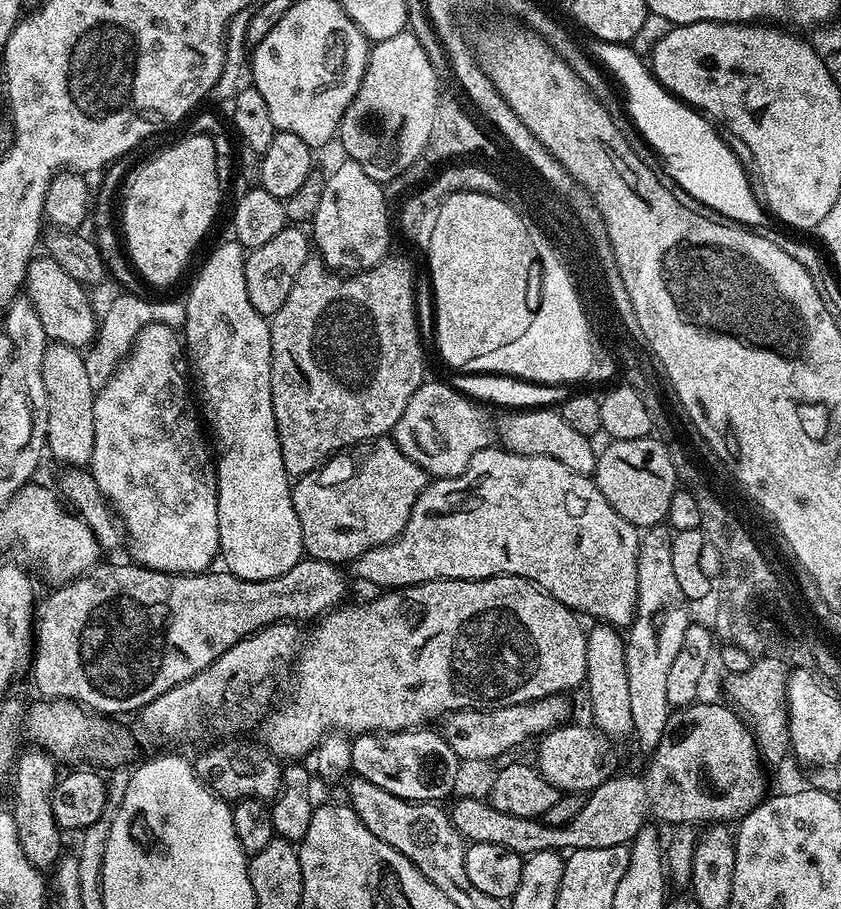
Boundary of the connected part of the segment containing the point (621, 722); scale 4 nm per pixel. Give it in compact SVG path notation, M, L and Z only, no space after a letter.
M593 623L586 638L586 689L592 707L591 723L609 738L628 736L632 730L630 714L630 678L626 674L626 640L621 629L610 624Z

